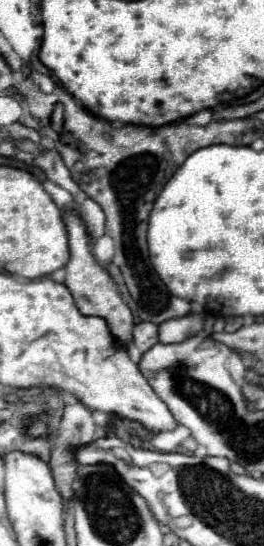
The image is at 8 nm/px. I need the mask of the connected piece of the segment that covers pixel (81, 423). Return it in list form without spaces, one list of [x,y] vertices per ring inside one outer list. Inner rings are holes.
[[[81,403],[65,405],[63,419],[59,429],[53,435],[53,453],[51,453],[51,471],[63,499],[73,497],[73,479],[77,471],[77,463],[73,453],[77,447],[91,443],[95,439],[95,421],[93,413]]]

